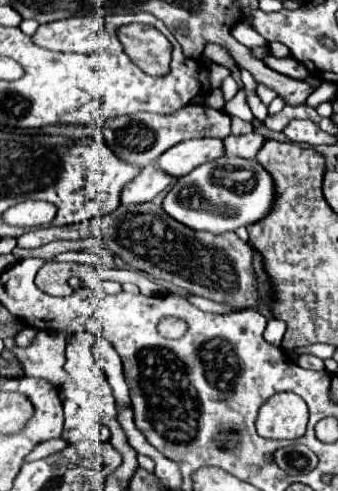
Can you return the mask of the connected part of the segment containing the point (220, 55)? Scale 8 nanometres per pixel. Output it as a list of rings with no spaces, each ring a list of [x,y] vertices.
[[[207,44],[205,50],[203,50],[203,56],[207,56],[207,58],[209,58],[211,62],[215,62],[215,64],[221,64],[221,66],[229,68],[229,70],[231,70],[231,76],[239,82],[239,70],[237,70],[233,58],[229,56],[229,52],[225,52],[225,48],[221,48],[221,46],[217,46],[217,44]]]

